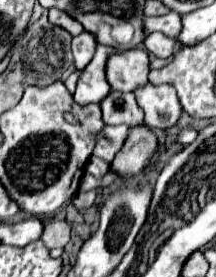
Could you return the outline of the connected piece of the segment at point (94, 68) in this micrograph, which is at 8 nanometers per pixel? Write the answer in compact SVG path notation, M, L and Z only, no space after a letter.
M97 45L93 61L81 71L77 91L73 95L81 107L89 105L89 103L101 103L101 99L105 99L105 95L109 95L111 87L105 77L105 63L107 63L109 53L119 53L119 49Z

